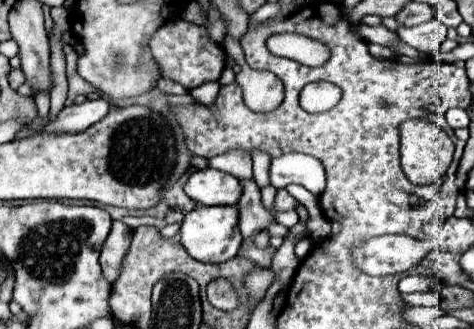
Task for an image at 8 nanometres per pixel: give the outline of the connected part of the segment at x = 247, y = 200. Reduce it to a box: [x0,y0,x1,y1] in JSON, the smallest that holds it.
[238,179,274,239]

